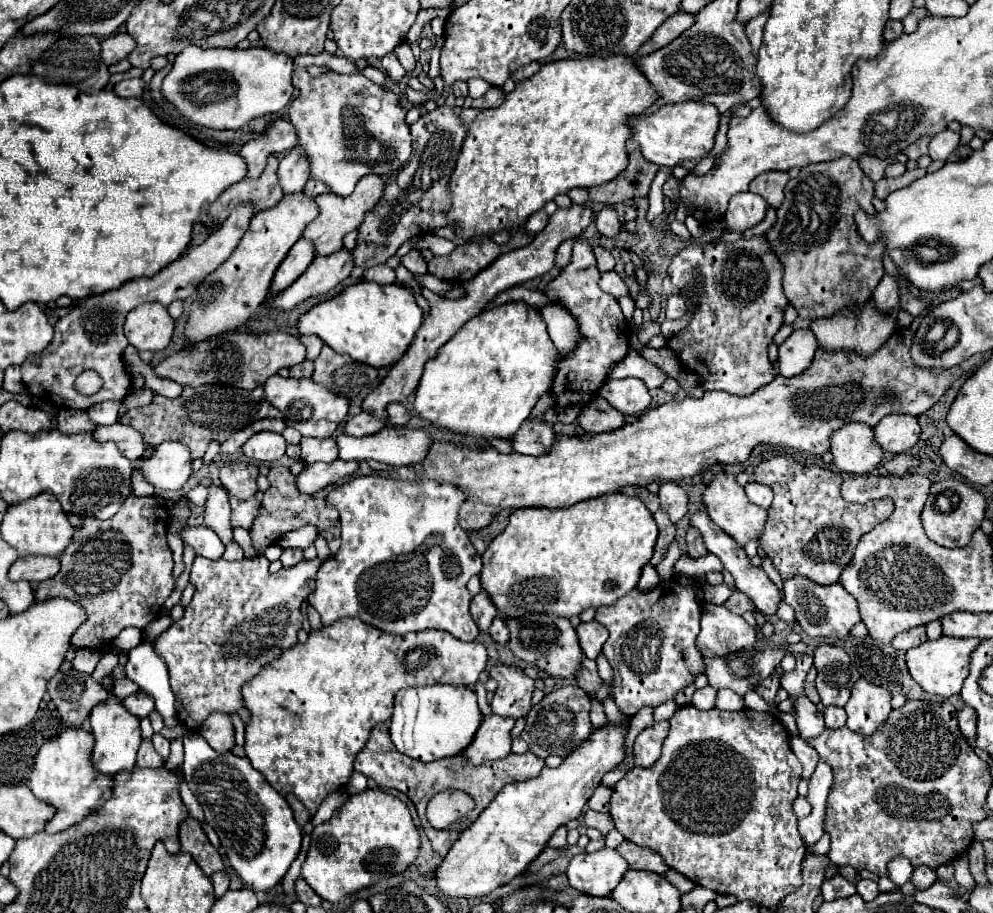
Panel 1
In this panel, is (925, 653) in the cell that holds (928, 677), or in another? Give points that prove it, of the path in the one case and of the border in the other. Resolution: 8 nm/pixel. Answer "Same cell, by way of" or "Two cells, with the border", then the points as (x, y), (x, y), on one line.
Same cell, by way of (925, 665)

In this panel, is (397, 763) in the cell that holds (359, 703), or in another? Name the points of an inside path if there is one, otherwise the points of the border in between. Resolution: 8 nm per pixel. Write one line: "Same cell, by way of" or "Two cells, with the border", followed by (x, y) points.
Two cells, with the border (355, 771), (354, 762), (356, 756), (368, 743), (372, 728), (375, 728), (376, 724), (388, 724)

